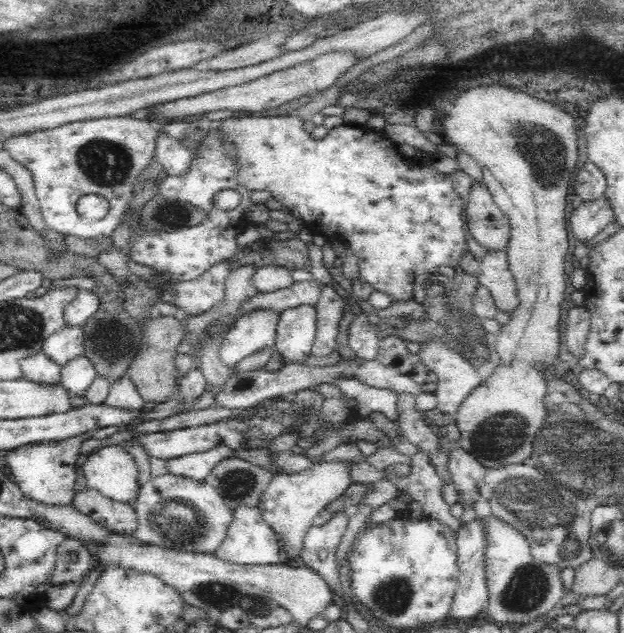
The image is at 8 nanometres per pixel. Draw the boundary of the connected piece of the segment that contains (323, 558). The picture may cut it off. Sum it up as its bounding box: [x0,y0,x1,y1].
[300,511,349,592]

